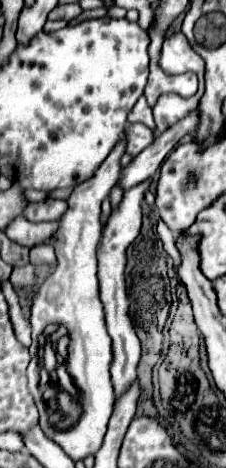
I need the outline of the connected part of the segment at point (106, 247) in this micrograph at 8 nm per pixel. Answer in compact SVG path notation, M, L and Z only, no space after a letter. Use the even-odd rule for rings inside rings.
M146 179L138 183L136 187L130 187L124 191L124 197L118 207L114 207L108 225L102 233L102 241L98 245L98 281L100 281L100 301L104 305L104 315L106 315L106 327L112 337L112 349L114 349L114 361L112 361L112 383L116 397L126 391L130 385L130 379L136 377L136 365L140 361L140 341L134 333L128 309L130 309L130 299L126 293L126 279L124 279L124 269L126 269L126 249L128 245L138 237L140 227L142 227L142 203L144 203L144 193L150 189L152 179Z

